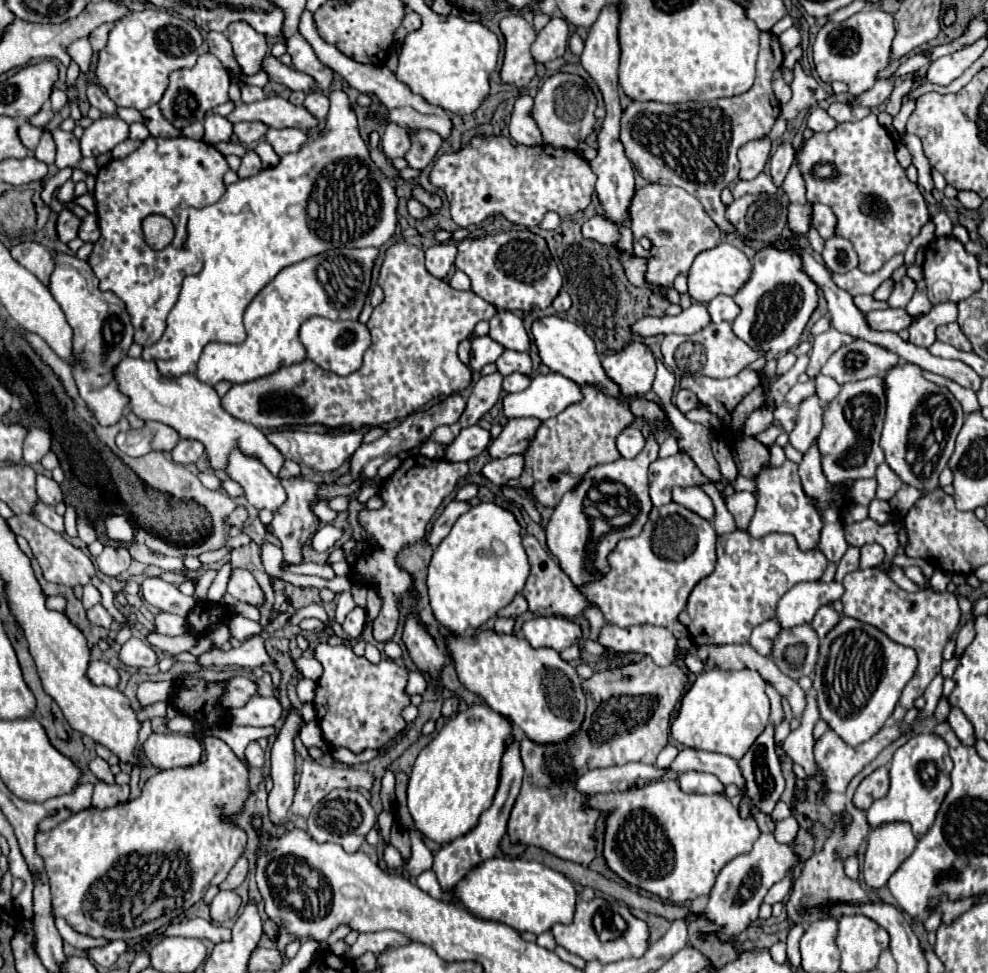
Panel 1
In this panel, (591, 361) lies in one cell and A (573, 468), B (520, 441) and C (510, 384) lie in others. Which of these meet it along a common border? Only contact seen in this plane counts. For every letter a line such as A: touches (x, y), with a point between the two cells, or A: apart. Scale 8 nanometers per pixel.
A: touches (603, 390)
B: apart
C: apart

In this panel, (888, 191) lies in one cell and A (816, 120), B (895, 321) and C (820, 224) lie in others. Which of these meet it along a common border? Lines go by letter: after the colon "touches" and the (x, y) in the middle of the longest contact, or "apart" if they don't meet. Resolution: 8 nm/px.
A: touches (828, 130)
B: apart
C: touches (830, 208)

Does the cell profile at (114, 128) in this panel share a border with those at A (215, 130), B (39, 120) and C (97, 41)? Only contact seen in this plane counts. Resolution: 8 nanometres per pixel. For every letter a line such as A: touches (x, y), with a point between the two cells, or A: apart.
A: apart
B: apart
C: apart

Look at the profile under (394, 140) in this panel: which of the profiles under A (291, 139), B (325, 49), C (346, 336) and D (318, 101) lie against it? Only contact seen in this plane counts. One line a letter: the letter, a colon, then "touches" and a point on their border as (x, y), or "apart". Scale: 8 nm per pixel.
A: apart
B: touches (401, 126)
C: apart
D: apart

